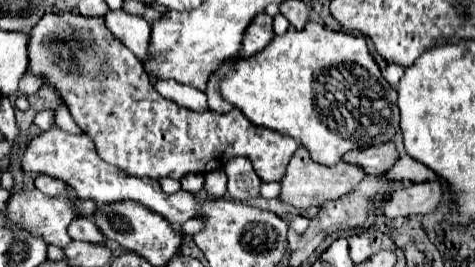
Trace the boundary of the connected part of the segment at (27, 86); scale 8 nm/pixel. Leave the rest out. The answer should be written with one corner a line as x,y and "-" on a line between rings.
24,73
24,77
20,79
20,93
22,95
34,95
38,89
40,89
40,81
36,79
36,75
32,75
32,73

